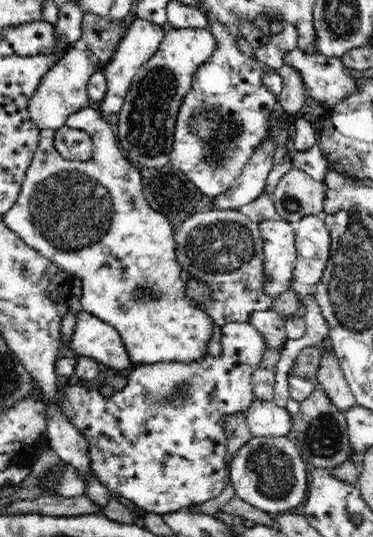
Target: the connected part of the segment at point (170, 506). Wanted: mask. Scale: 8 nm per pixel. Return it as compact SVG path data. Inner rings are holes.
M232 321L228 322L220 329L220 347L221 351L216 357L211 354L205 354L200 361L158 361L150 363L150 365L140 365L136 369L130 371L130 375L126 375L128 385L122 391L114 391L110 399L102 397L98 390L98 386L92 382L92 387L82 387L82 385L70 385L64 391L64 415L65 419L70 420L73 426L76 426L84 439L88 440L88 469L92 472L92 476L96 476L96 480L100 480L100 484L108 488L110 492L114 491L114 495L122 495L122 499L133 504L133 508L142 513L164 514L174 511L181 511L191 506L202 504L211 499L215 499L221 495L222 489L226 487L229 479L229 469L226 469L226 434L220 422L224 421L227 415L234 415L239 411L247 411L251 407L251 403L255 400L252 385L252 374L256 369L260 368L259 363L262 359L264 351L267 348L267 342L263 340L263 334L255 329L255 326L248 322Z

